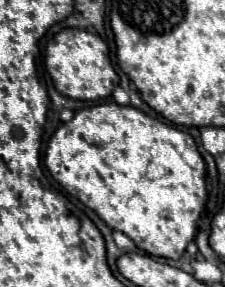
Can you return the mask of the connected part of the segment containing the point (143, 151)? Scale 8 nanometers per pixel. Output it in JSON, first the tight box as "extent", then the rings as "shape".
{"extent":[44,101,206,259],"shape":[[[106,101],[102,105],[76,111],[74,119],[64,123],[50,137],[44,163],[68,195],[76,195],[76,199],[96,211],[110,229],[126,233],[136,247],[148,255],[180,259],[186,245],[192,241],[206,203],[206,163],[198,153],[192,135],[166,125],[164,121],[152,119],[132,105],[124,107],[114,101]]]}

